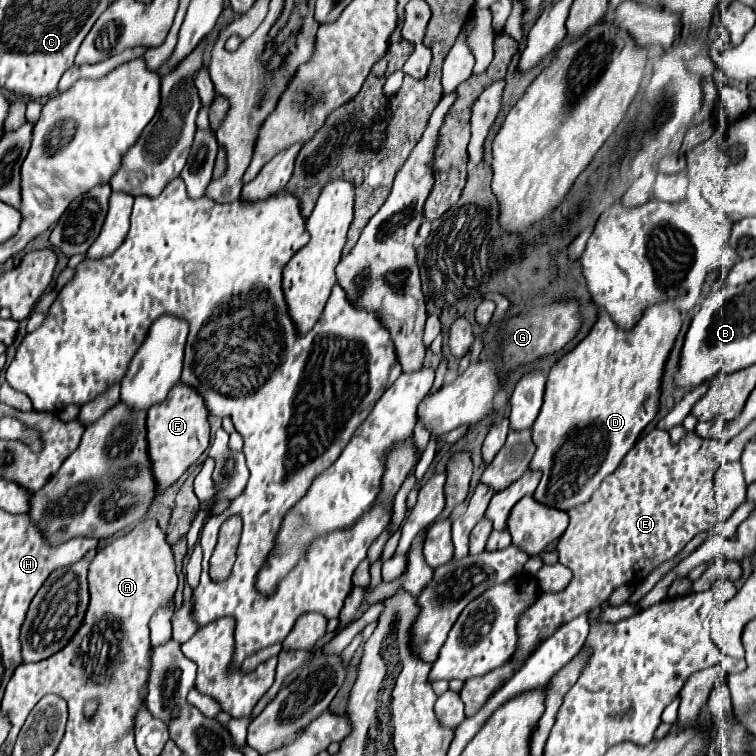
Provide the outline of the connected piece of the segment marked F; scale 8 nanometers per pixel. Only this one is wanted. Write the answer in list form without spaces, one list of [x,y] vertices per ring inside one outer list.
[[[176,384],[172,392],[168,392],[168,400],[164,404],[156,404],[148,410],[148,452],[152,460],[152,472],[158,482],[158,492],[164,492],[170,484],[174,484],[190,464],[194,464],[200,454],[210,444],[210,426],[208,426],[208,408],[204,398],[188,384]]]

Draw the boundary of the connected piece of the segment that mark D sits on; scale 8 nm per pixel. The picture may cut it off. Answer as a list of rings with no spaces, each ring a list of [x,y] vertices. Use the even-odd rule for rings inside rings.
[[[672,300],[648,308],[648,312],[644,312],[640,322],[630,332],[620,330],[608,314],[600,312],[590,334],[554,364],[546,382],[544,406],[532,426],[536,454],[530,462],[530,470],[542,472],[542,480],[534,492],[534,498],[540,504],[558,510],[570,510],[578,504],[584,504],[602,484],[602,480],[620,466],[622,458],[634,448],[640,432],[654,420],[658,412],[664,366],[674,348],[680,326],[682,316]]]

